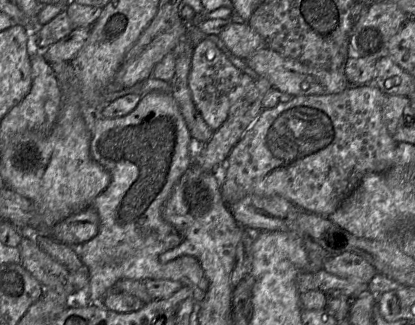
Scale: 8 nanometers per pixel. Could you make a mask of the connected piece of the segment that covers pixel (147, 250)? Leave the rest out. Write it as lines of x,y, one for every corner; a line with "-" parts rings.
150,92
144,95
139,102
138,106
128,115
118,118
102,118
99,116
98,110
85,110
85,122
87,127
91,132
91,144
90,144
90,154
91,157
100,164
106,171
108,171
111,175
111,181
108,187
98,195
91,204
91,208
95,209
99,215
99,230
96,236
92,239
88,240
83,244
79,244
74,246
74,251
81,260
83,266
89,272
89,283
85,287
84,290
77,293
75,298
75,302
77,305
87,305
87,304
101,304
101,300
104,296
113,289
113,286
120,280
137,280
137,281
146,281
146,280
159,280
159,279
167,279
173,281
179,281
183,284
183,286
189,286
193,290
193,297
195,302
201,302
206,295
209,282
204,274
204,271
195,257
192,256
182,256
175,260
172,260
167,263
161,263
159,261
159,256
169,251
175,247
177,247
182,242
182,237
180,234
170,225
168,224
161,215
161,210
167,199
169,198
173,187
178,182
178,180
182,177
182,175
188,170
188,168
193,163
193,155
191,152
191,143
192,137
190,135
187,124
180,112
179,106
175,101
171,92

